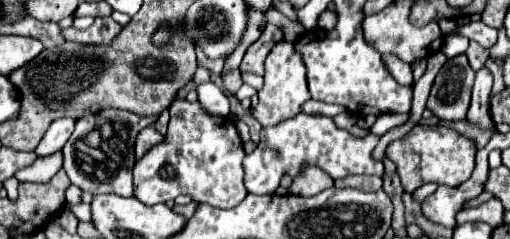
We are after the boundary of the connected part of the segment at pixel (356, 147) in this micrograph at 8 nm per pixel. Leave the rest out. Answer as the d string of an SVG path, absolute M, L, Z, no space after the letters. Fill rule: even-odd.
M298 113L274 127L264 127L260 131L258 147L244 159L244 187L248 189L248 193L272 195L276 193L284 175L290 175L294 179L308 165L320 167L332 179L342 179L348 175L382 177L384 165L372 157L376 143L376 135L354 137L346 129L336 127L330 117L310 117L306 113Z

